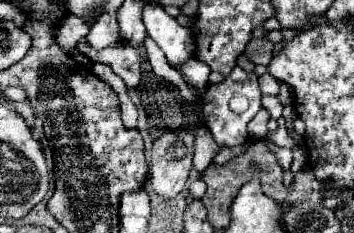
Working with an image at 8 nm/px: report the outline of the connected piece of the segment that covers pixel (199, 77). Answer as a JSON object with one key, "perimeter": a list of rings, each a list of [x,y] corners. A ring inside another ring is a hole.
{"perimeter":[[[191,58],[187,64],[183,66],[177,66],[177,70],[185,76],[185,80],[195,88],[195,90],[201,90],[205,88],[207,84],[207,78],[209,78],[209,66],[197,58]]]}

